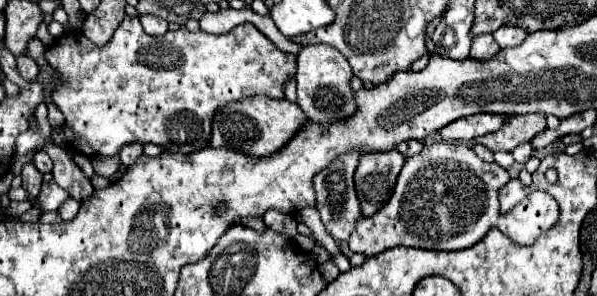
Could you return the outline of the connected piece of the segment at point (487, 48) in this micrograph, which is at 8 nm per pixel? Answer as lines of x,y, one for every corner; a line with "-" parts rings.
483,34
473,38
473,48
471,48
471,58
477,60
489,60
499,52
499,44
493,40
493,34

